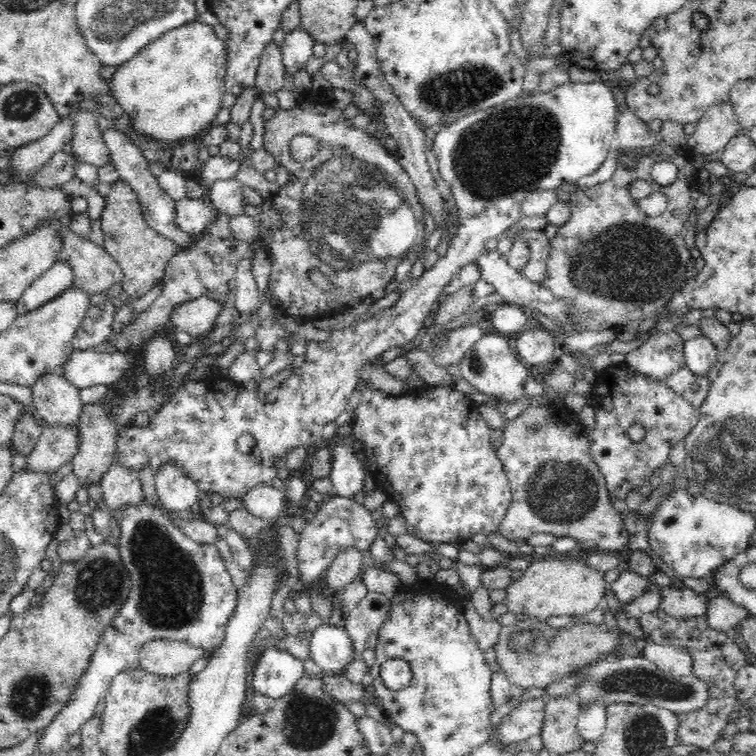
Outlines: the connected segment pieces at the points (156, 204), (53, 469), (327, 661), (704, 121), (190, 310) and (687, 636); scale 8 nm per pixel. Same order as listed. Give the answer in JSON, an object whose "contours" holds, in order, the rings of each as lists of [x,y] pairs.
{"contours":[[[[110,124],[110,128],[102,131],[102,137],[104,137],[104,142],[109,148],[111,163],[119,172],[119,178],[128,183],[128,186],[131,186],[136,191],[146,222],[162,236],[174,241],[174,244],[178,248],[186,246],[190,248],[190,246],[194,246],[194,236],[184,233],[183,230],[178,228],[178,223],[174,222],[177,200],[170,198],[160,188],[156,175],[148,170],[149,161],[144,156],[141,148],[134,144],[123,132],[114,129],[112,124]]],[[[49,426],[41,427],[38,442],[34,451],[27,457],[28,464],[24,468],[27,471],[38,473],[54,473],[71,469],[74,456],[78,454],[77,426]]],[[[323,624],[310,634],[310,657],[322,673],[332,676],[344,674],[344,668],[356,659],[352,638],[344,626]]],[[[729,102],[710,106],[695,125],[695,132],[687,138],[688,154],[691,156],[720,154],[741,130]]],[[[194,298],[182,302],[178,309],[172,311],[170,326],[183,330],[196,339],[213,330],[215,320],[222,310],[223,304],[213,298]]],[[[662,609],[642,615],[639,623],[646,638],[650,642],[668,646],[677,646],[690,653],[694,659],[693,673],[696,677],[708,683],[710,698],[708,702],[694,712],[678,713],[680,726],[678,726],[678,741],[680,744],[693,744],[702,749],[713,748],[719,740],[720,730],[726,728],[730,714],[737,705],[736,689],[734,689],[734,678],[738,670],[748,664],[744,652],[740,646],[729,639],[724,631],[718,631],[708,624],[706,615],[689,619],[676,618]]]]}

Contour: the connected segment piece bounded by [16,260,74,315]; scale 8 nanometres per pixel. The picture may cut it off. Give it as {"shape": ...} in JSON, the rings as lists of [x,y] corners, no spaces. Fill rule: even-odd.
{"shape":[[[57,260],[48,269],[48,272],[44,272],[40,278],[30,284],[17,300],[16,313],[26,315],[28,312],[46,304],[46,301],[52,300],[62,290],[72,286],[73,276],[73,270],[67,265],[67,262]]]}

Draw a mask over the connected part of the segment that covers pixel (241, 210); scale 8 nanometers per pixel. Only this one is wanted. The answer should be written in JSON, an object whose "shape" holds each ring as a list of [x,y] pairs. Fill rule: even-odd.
{"shape":[[[235,178],[215,180],[207,189],[206,199],[220,213],[234,218],[247,212],[242,188],[244,183]]]}

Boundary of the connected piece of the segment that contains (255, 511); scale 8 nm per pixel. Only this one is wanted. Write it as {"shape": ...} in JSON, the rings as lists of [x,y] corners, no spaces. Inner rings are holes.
{"shape":[[[260,484],[246,493],[242,506],[258,518],[275,521],[287,510],[285,491],[272,485]]]}

